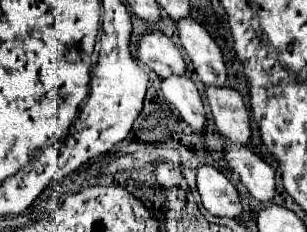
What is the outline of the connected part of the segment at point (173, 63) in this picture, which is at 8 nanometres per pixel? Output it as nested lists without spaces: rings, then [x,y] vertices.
[[[158,30],[140,38],[138,58],[142,64],[152,68],[160,80],[172,74],[186,74],[186,62],[182,54],[174,46],[174,42]]]

